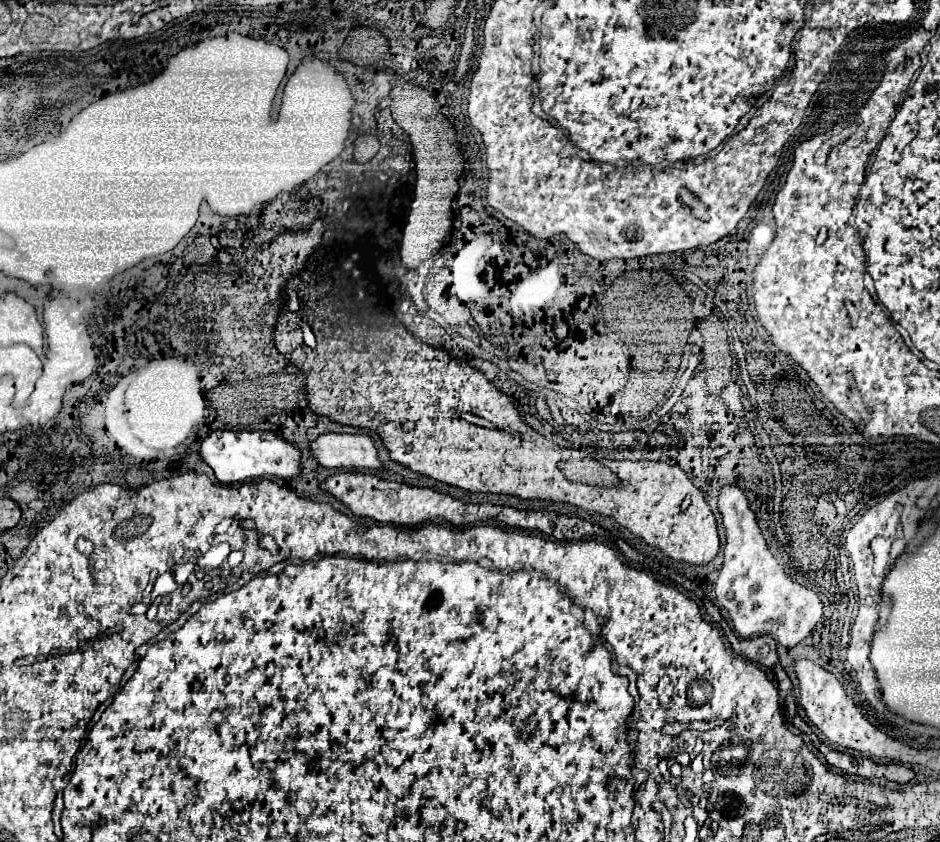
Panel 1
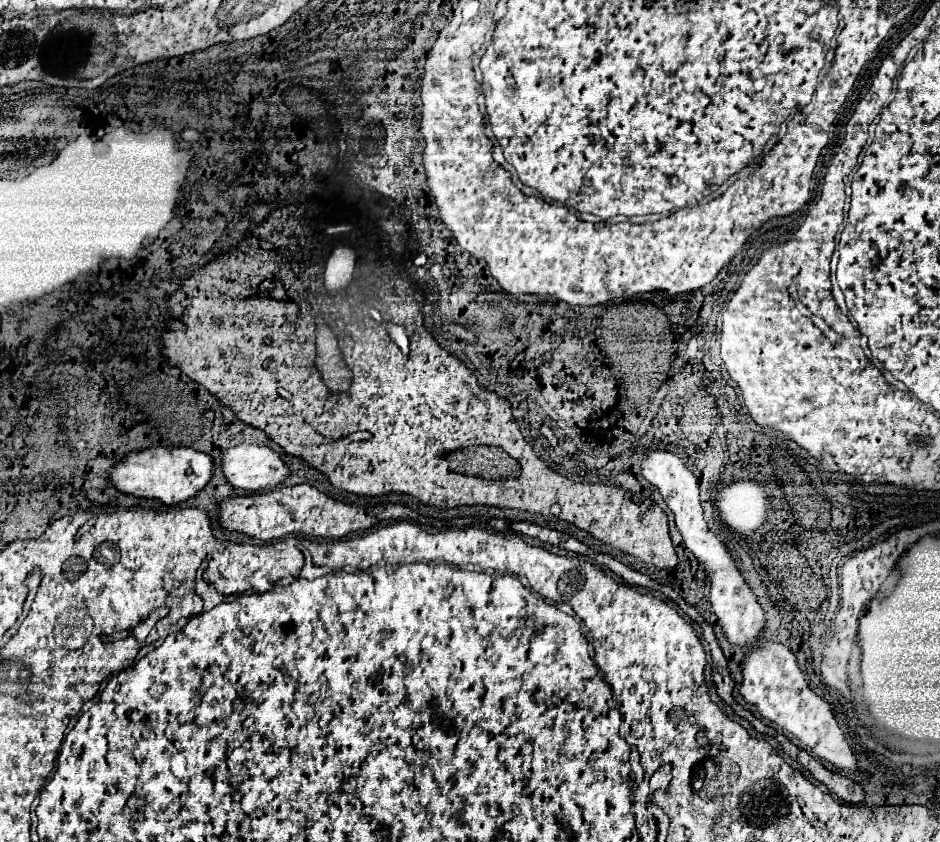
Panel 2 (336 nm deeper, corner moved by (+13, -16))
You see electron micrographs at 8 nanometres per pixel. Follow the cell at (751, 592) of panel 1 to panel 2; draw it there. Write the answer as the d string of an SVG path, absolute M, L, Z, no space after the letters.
M650 450L640 464L640 474L660 492L660 496L668 504L670 512L674 514L674 524L676 524L678 532L682 534L684 546L698 560L702 560L708 576L710 576L710 582L712 582L710 604L712 604L712 610L718 616L718 620L720 620L720 624L726 632L728 642L732 642L736 646L754 644L756 638L760 636L760 632L764 630L764 610L756 602L752 590L744 582L742 574L736 568L736 562L732 560L732 556L728 554L724 544L706 526L704 512L702 512L702 506L700 506L700 498L698 498L696 476L684 466L684 462L676 454L666 452L666 450Z

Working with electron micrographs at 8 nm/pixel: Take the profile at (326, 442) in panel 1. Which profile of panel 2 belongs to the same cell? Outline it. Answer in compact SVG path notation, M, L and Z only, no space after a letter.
M238 444L222 452L222 470L234 488L262 490L278 486L288 474L288 466L268 446Z

